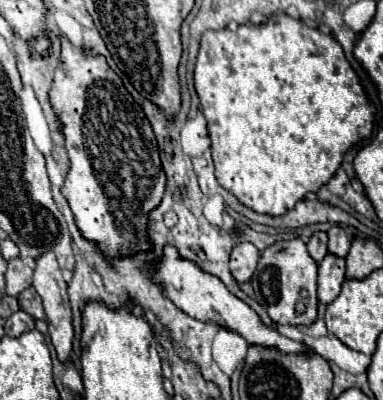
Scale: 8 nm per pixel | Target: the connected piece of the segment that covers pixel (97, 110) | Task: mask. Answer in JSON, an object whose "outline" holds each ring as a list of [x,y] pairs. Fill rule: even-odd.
{"outline":[[[63,39],[61,49],[61,67],[55,73],[55,85],[49,97],[55,113],[65,125],[65,147],[71,161],[71,169],[63,185],[63,195],[73,209],[77,227],[81,229],[83,237],[97,243],[97,247],[107,257],[147,251],[147,213],[157,207],[165,189],[165,173],[159,161],[153,129],[147,117],[141,115],[139,105],[123,87],[119,75],[107,65],[103,57],[83,57],[67,39]]]}

